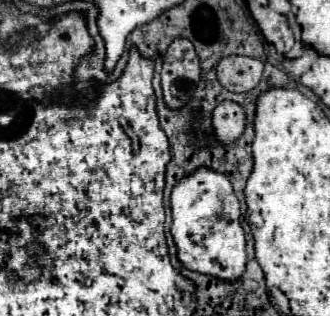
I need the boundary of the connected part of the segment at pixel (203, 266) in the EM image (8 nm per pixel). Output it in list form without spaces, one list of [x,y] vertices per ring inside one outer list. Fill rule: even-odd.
[[[196,169],[182,177],[170,197],[172,207],[172,239],[180,263],[196,273],[216,277],[220,281],[236,281],[246,269],[246,235],[240,225],[240,203],[230,179],[214,169]]]

